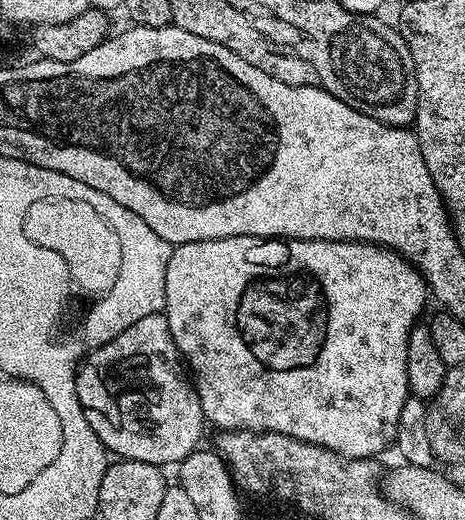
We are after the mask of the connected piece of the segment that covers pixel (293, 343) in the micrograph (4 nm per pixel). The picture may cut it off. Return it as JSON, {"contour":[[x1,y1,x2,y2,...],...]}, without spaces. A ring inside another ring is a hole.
{"contour":[[228,236,220,240,196,240,171,249,168,272,164,276,164,296,166,297,164,313,172,332,172,340,176,344,179,354,182,355,189,373,196,379,198,399,206,421,211,427,219,426,219,431,222,432,232,430,276,432,284,436,299,438,310,444,323,446,349,458,374,458,381,450,391,449,394,446,394,437,400,424,400,412,403,410,407,398,411,397,408,388,408,338,415,326,419,325,421,318,418,317,421,316,422,309,426,306,426,298,428,302,428,287,425,280,422,279,422,273,404,255,397,254,395,250,389,250,387,246,376,246,372,242,333,242,332,240,304,240,303,238,257,238,256,236]]}

